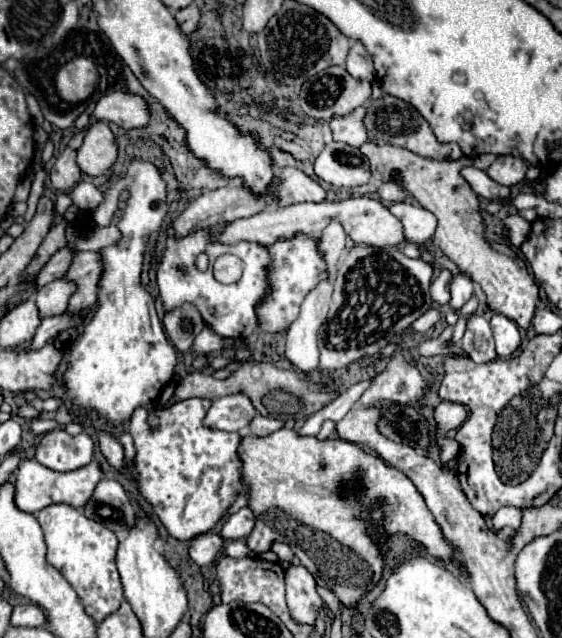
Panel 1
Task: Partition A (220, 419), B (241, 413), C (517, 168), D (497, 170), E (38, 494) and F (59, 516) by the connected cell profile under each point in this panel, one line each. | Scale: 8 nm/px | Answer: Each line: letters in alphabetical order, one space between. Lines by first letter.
A B
C D
E
F

